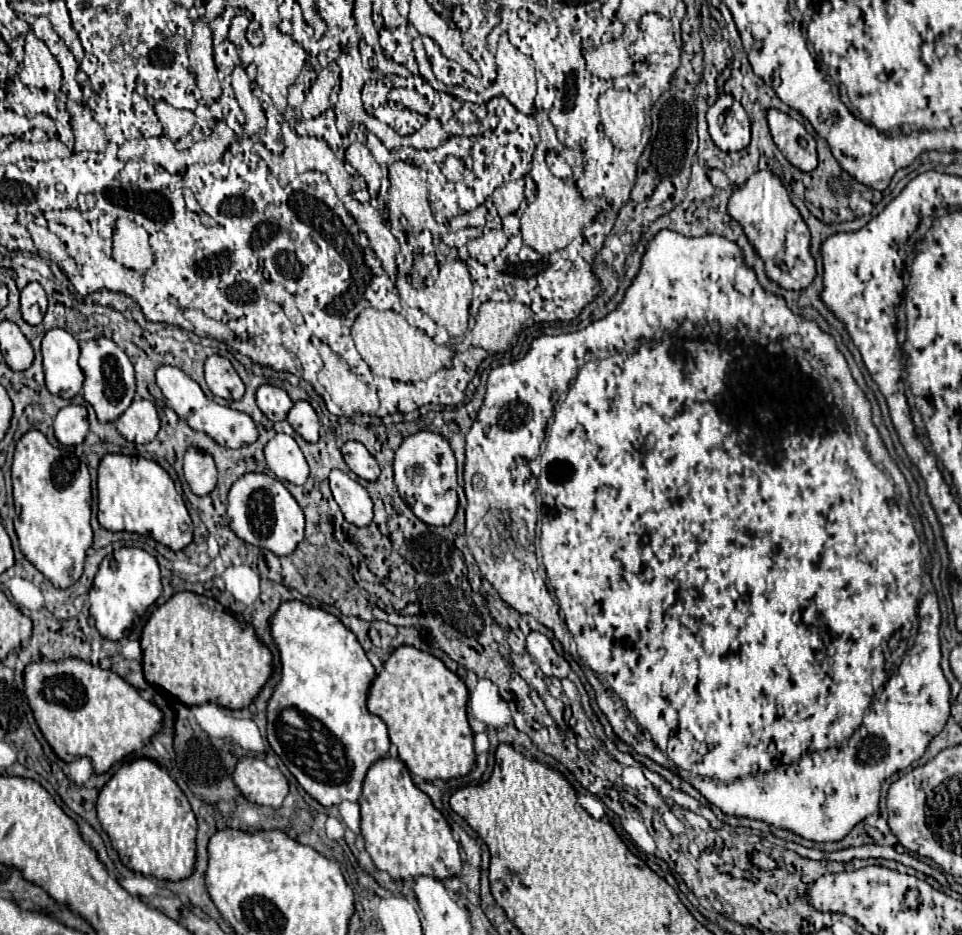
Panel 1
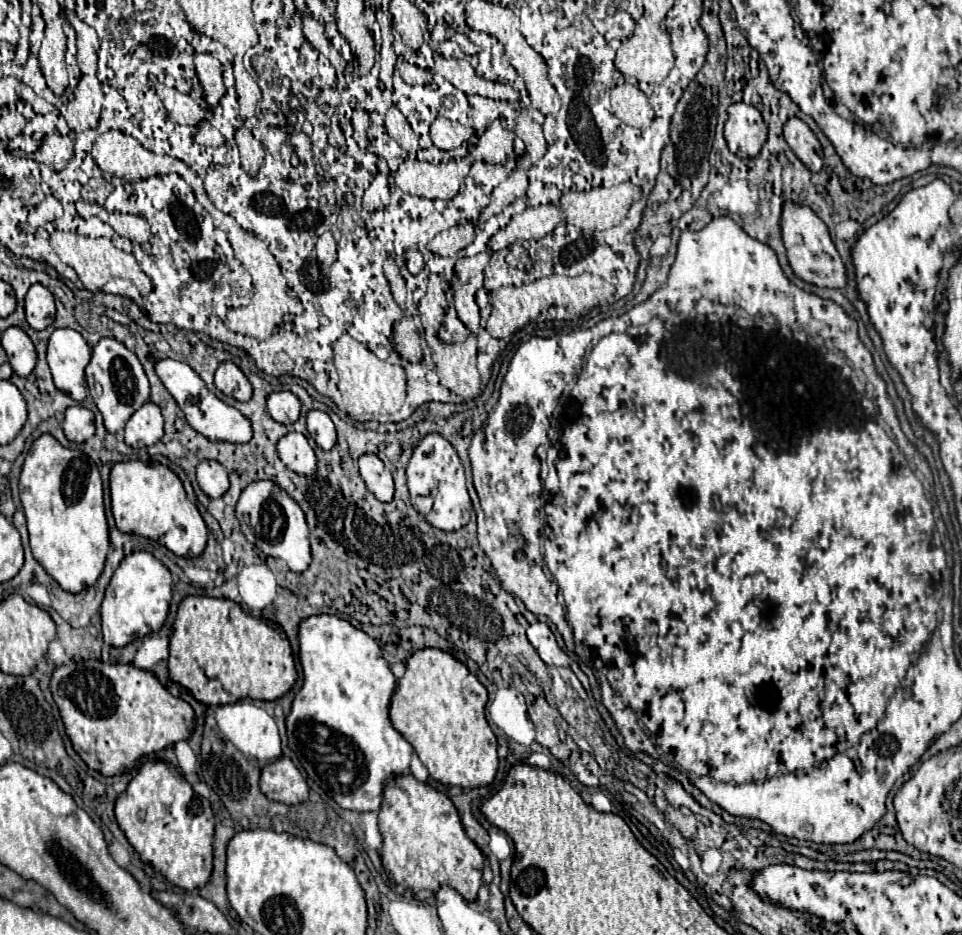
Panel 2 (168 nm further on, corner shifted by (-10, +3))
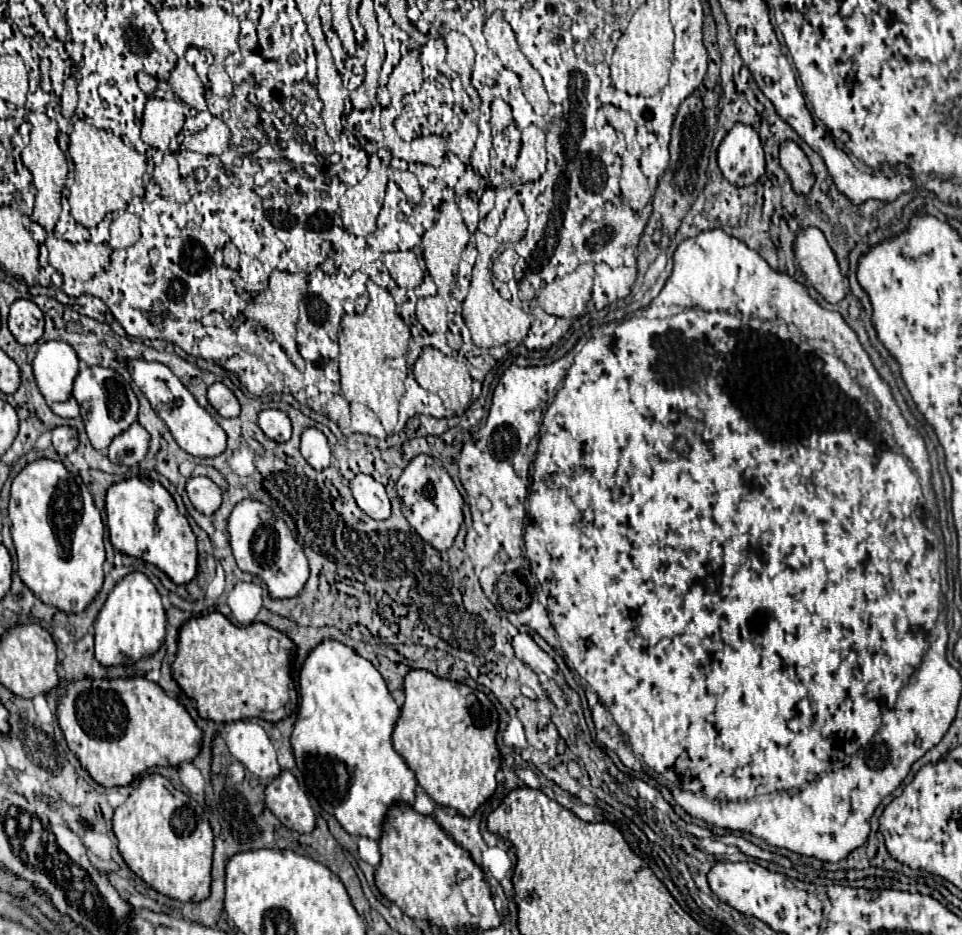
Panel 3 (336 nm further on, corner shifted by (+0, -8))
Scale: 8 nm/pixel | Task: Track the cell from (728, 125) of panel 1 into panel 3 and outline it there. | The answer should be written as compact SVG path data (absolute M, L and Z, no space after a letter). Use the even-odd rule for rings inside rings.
M736 122L720 142L718 164L724 178L736 186L756 182L764 174L764 150L758 132Z

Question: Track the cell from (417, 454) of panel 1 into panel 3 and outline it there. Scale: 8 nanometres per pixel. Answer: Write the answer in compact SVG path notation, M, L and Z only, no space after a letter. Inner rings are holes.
M418 454L402 472L400 480L396 482L396 490L402 500L402 512L410 526L420 534L420 538L430 542L440 552L448 550L458 534L460 524L464 522L462 518L464 498L460 496L456 484L448 476L442 462L436 460L434 456Z

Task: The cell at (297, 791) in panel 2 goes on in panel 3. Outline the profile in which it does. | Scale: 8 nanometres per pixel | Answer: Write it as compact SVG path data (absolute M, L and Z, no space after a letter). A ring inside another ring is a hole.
M282 770L278 778L274 778L264 790L266 808L278 816L278 820L296 830L296 832L312 832L314 830L314 810L310 806L308 796L300 790L292 772Z

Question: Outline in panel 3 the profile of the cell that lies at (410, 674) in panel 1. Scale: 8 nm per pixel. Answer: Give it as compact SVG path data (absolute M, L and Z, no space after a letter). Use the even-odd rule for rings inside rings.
M410 670L404 680L404 706L392 732L394 750L404 758L408 768L416 774L424 792L438 802L458 810L464 816L472 816L474 810L486 802L496 790L496 772L500 768L500 754L496 750L498 714L484 692L474 690L450 678L434 676L426 670Z

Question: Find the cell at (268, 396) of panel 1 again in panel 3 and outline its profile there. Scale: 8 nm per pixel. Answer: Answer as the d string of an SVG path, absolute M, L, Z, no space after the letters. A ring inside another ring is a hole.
M262 410L258 424L268 438L272 438L276 442L290 440L292 424L290 424L290 418L286 416L286 412L282 412L282 410Z

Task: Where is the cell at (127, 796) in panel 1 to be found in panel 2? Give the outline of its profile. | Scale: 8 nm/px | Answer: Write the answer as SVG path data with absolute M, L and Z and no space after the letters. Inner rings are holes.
M146 761L140 767L116 801L116 819L140 859L170 883L192 891L210 881L216 823L210 801L194 793L190 783L170 763Z

